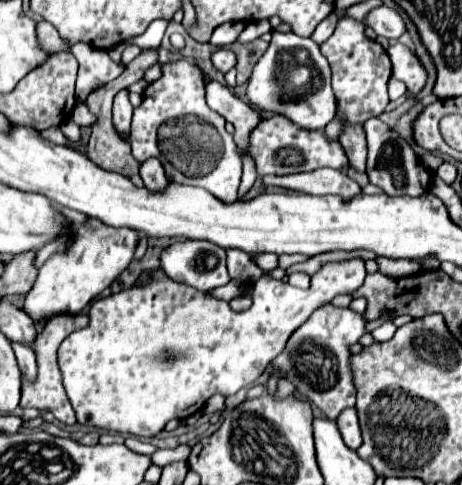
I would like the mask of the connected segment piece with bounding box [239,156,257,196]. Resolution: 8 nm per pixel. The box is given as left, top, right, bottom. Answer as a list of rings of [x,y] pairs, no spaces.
[[[243,156],[243,180],[241,180],[241,188],[239,188],[239,196],[243,196],[255,182],[257,174],[255,174],[255,164],[251,162],[251,158]]]

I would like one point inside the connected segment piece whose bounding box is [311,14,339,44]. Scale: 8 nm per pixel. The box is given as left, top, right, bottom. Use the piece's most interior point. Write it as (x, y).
(325, 29)

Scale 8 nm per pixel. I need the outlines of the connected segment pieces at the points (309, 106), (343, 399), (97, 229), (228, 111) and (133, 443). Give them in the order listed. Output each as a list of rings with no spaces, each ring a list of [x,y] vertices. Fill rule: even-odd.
[[[271,30],[271,36],[271,44],[257,62],[247,84],[249,106],[257,112],[281,114],[305,130],[323,130],[335,118],[335,96],[327,58],[311,38],[277,30]]]
[[[333,304],[321,306],[319,310],[315,310],[315,312],[309,316],[309,320],[307,320],[305,324],[301,324],[301,326],[289,336],[289,340],[287,340],[283,352],[271,362],[271,368],[273,368],[273,370],[271,370],[269,378],[283,374],[283,378],[289,380],[289,382],[295,386],[295,392],[299,392],[301,398],[307,398],[307,402],[315,404],[327,418],[335,420],[341,410],[355,406],[355,392],[357,392],[357,390],[355,390],[355,384],[353,384],[353,368],[351,368],[351,356],[353,356],[353,354],[351,354],[349,346],[357,344],[357,342],[361,340],[361,336],[367,334],[367,324],[369,324],[369,320],[365,318],[365,314],[357,314],[357,312],[353,312],[351,308],[337,308],[337,306],[333,306]],[[305,342],[311,342],[311,344],[315,344],[315,346],[327,348],[329,352],[301,352],[301,348],[303,348]]]
[[[89,218],[77,228],[75,242],[67,254],[53,254],[41,268],[39,276],[29,290],[23,312],[35,322],[47,322],[59,314],[79,314],[97,298],[133,260],[133,252],[139,240],[139,232],[129,228],[111,228],[97,218]]]
[[[217,80],[207,82],[205,90],[207,90],[207,104],[211,106],[211,110],[221,114],[227,122],[231,122],[235,126],[235,130],[237,130],[235,144],[239,148],[245,148],[247,134],[255,128],[255,124],[259,122],[261,116],[257,112],[253,112],[243,100],[239,100],[227,86],[223,86]]]
[[[125,438],[125,444],[133,450],[133,452],[139,452],[139,454],[147,454],[147,456],[151,456],[153,454],[153,446],[151,444],[147,444],[147,442],[141,442],[141,440],[137,440],[137,438]]]

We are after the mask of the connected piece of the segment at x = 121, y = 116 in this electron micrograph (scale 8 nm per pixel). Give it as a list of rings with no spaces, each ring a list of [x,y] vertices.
[[[123,88],[113,102],[113,126],[119,132],[129,132],[131,126],[131,114],[133,114],[133,106],[129,102],[129,90]]]

